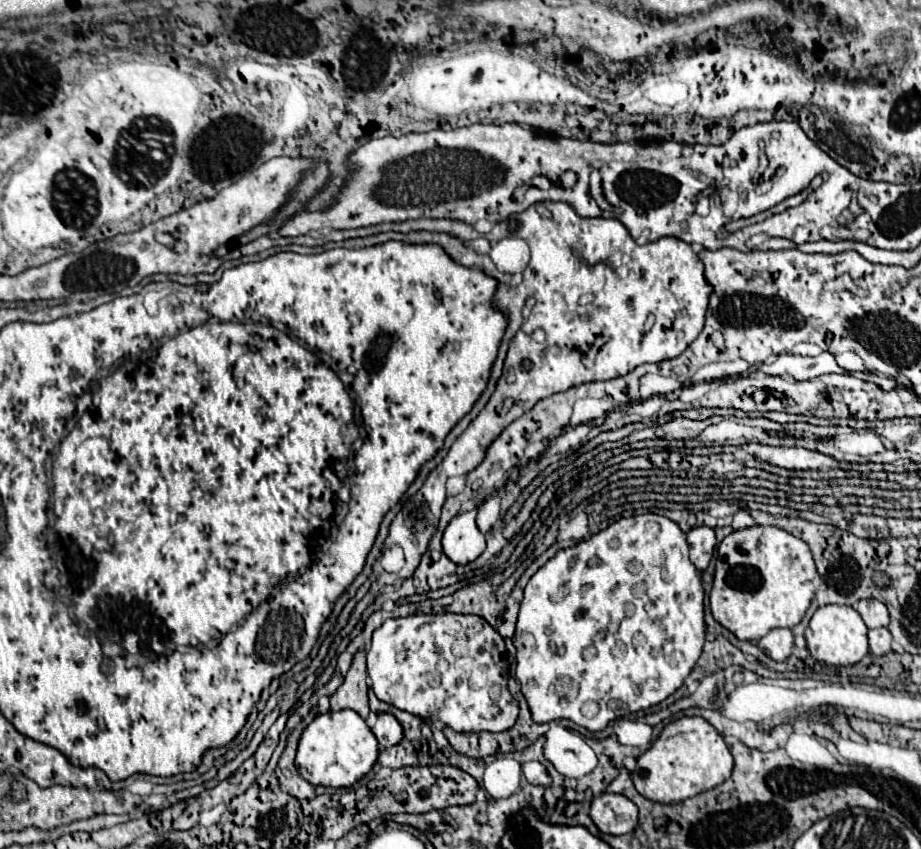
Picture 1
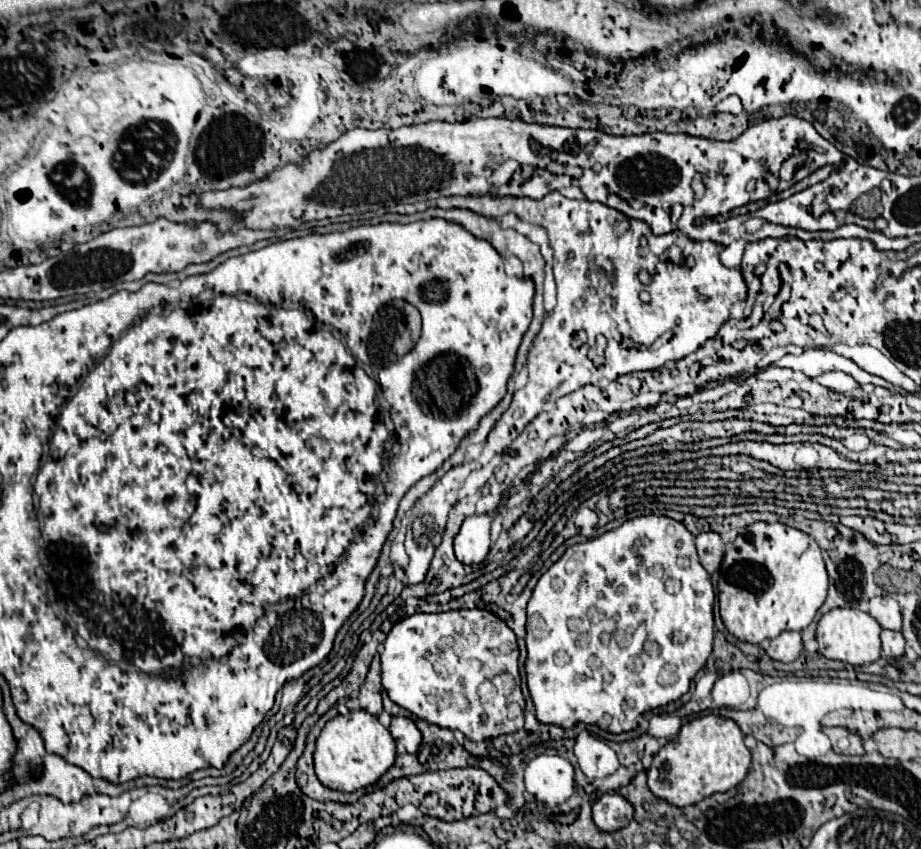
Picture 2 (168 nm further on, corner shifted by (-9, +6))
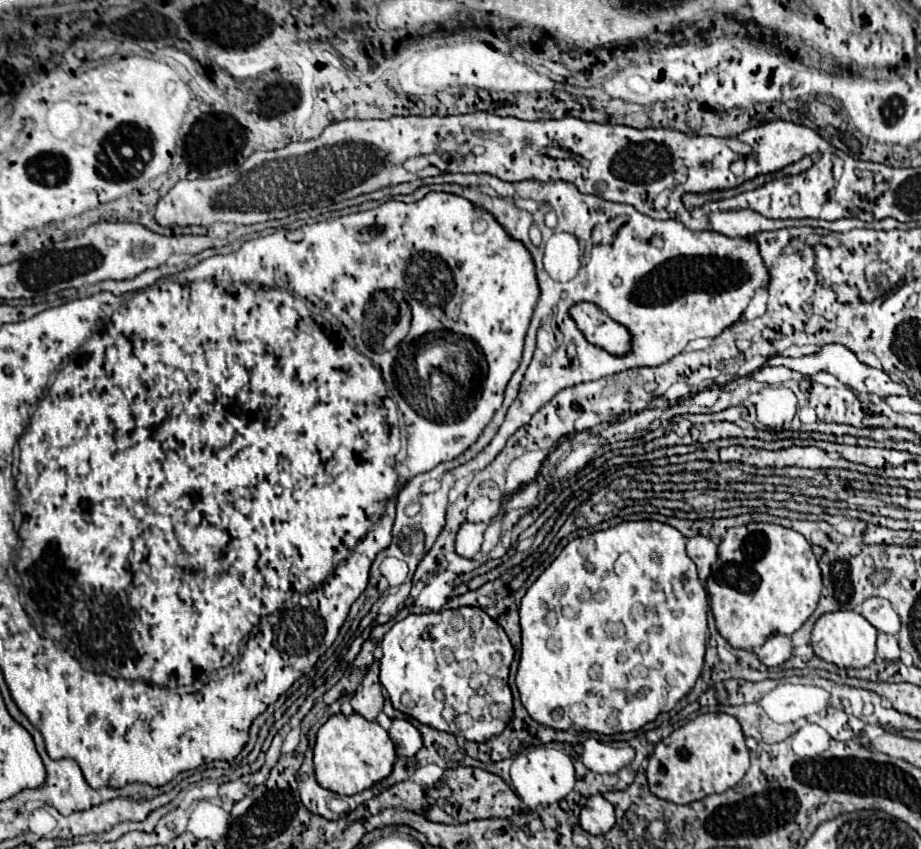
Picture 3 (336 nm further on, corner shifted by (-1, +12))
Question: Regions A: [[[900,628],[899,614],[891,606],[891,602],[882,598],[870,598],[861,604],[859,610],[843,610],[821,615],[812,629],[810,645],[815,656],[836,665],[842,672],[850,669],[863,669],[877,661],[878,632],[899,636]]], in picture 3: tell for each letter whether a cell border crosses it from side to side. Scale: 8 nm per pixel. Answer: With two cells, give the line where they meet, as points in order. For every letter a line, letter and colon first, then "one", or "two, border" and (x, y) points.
A: two, border (859, 610), (859, 613), (877, 632)

